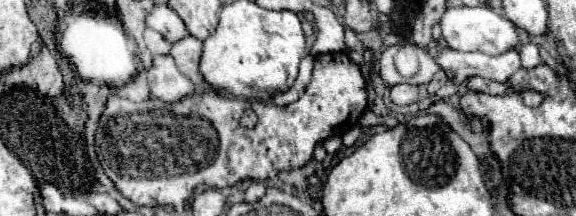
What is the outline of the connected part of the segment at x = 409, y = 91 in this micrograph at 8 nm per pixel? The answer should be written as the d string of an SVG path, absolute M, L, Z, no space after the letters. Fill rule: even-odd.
M394 85L392 87L392 101L396 105L408 105L408 103L414 103L418 97L418 87L416 85Z

